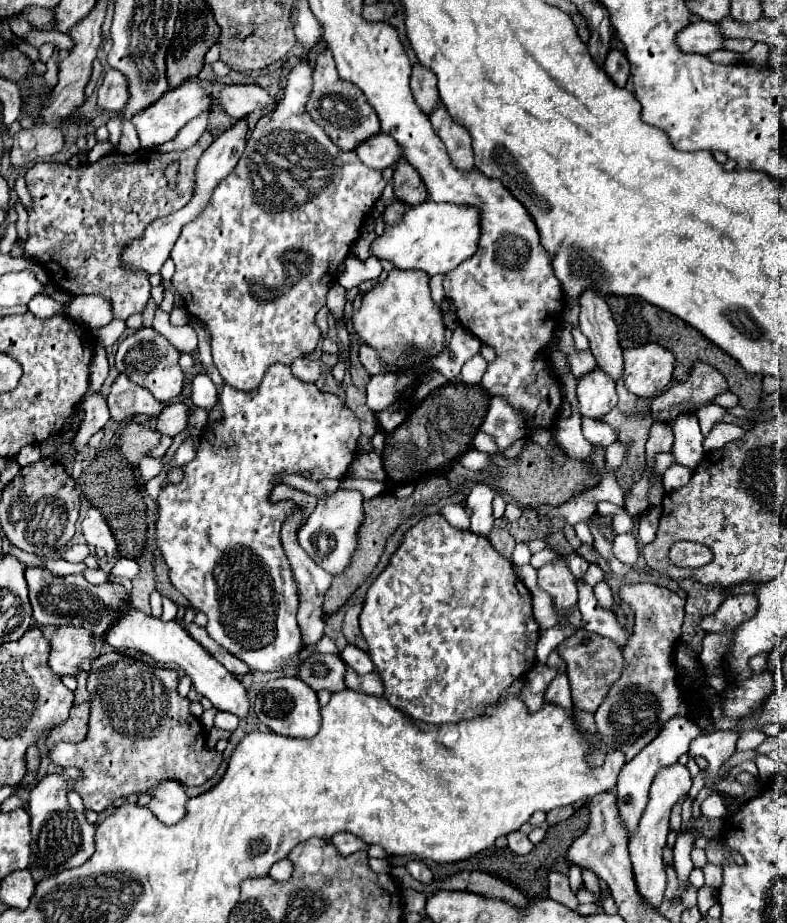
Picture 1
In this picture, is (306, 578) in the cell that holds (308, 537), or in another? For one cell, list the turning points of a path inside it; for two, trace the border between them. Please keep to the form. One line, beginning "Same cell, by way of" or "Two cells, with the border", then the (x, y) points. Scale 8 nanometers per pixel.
Two cells, with the border (300, 528), (298, 530), (298, 540), (301, 547), (315, 563), (318, 563), (333, 577)

